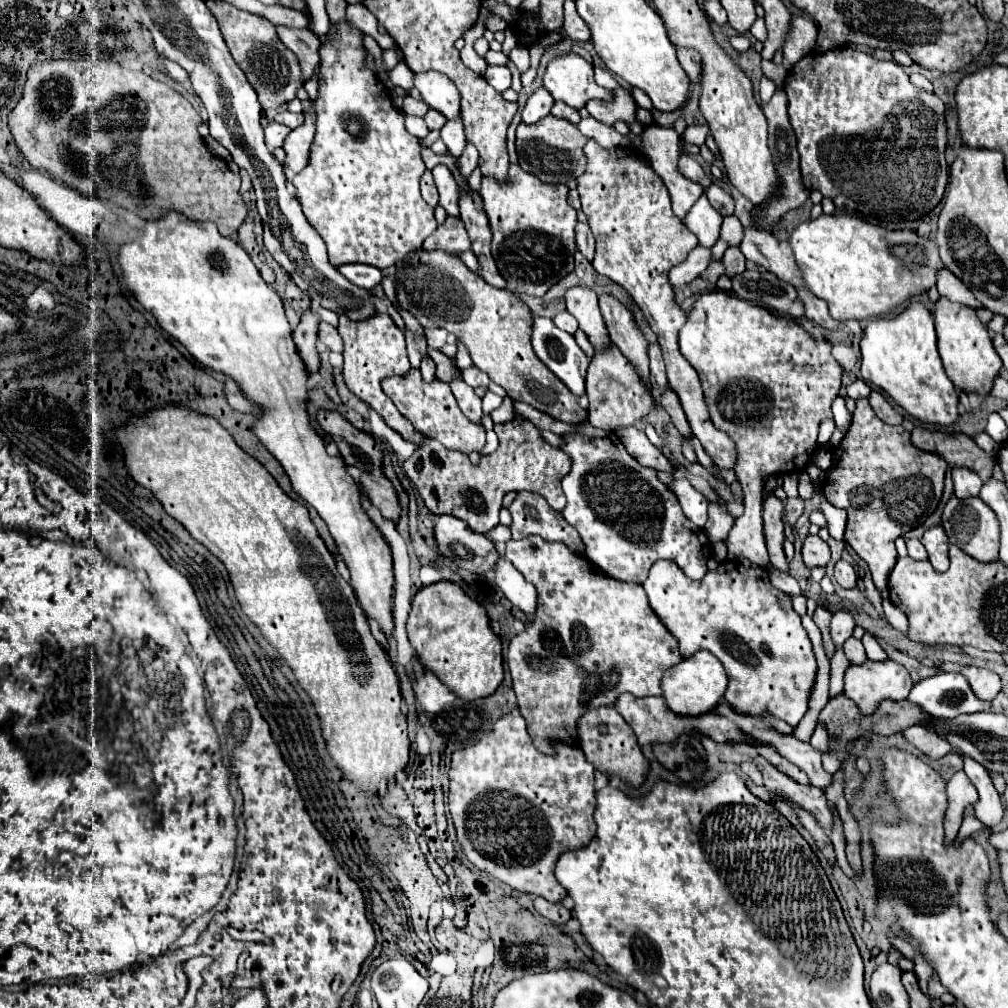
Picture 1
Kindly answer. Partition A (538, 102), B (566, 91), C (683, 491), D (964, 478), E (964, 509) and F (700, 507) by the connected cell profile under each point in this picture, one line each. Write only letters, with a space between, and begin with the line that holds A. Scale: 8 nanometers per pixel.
A
B
C F
D
E

